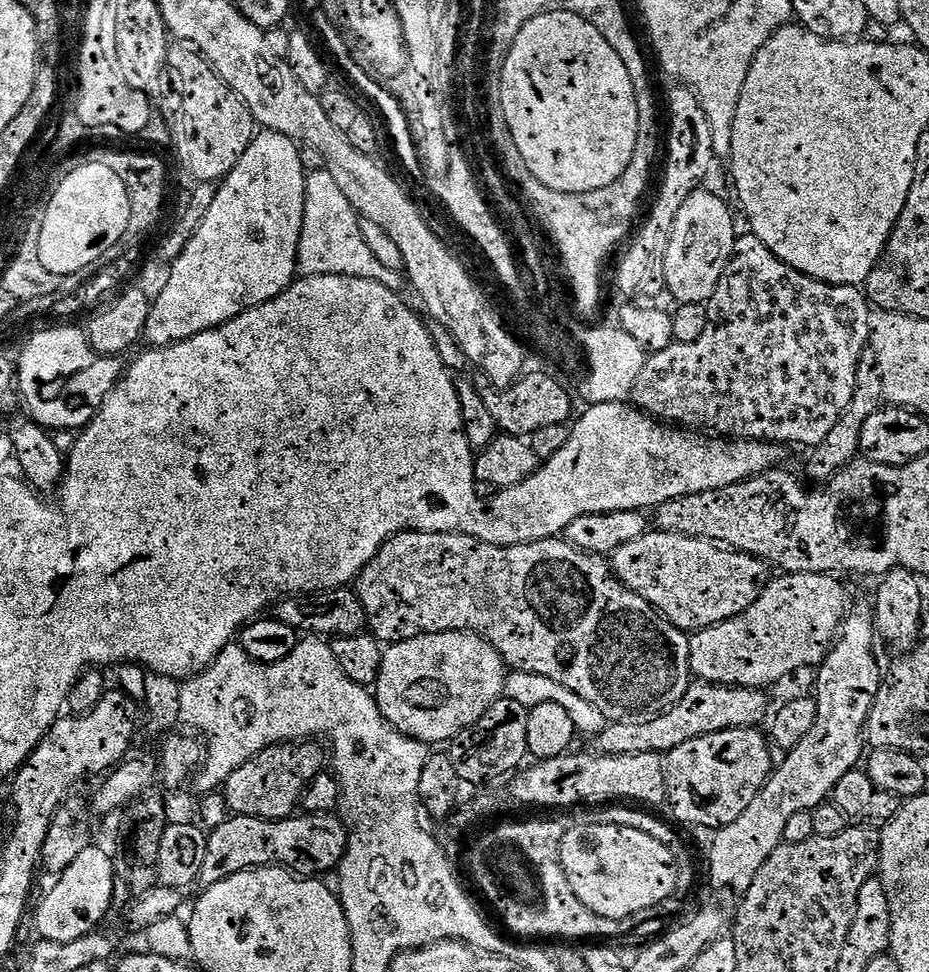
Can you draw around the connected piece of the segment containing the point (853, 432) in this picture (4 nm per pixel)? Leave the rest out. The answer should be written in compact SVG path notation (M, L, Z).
M869 346L858 362L858 378L856 379L854 398L850 398L850 406L846 406L844 417L840 419L838 426L834 426L834 430L830 430L830 434L826 434L826 438L822 438L820 444L807 453L809 476L807 479L809 481L827 482L860 456L862 426L866 426L866 418L870 418L870 414L877 412L884 403L882 370L878 366L878 358L874 354L874 350Z

